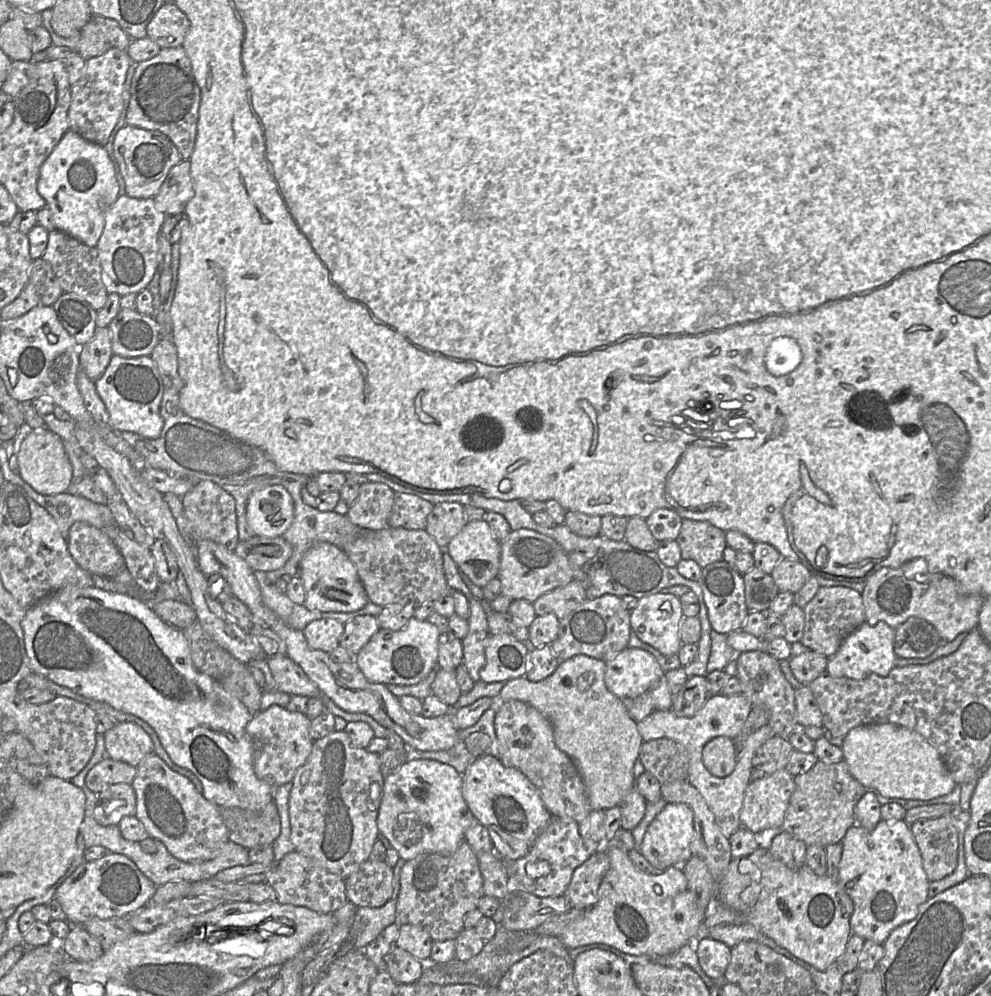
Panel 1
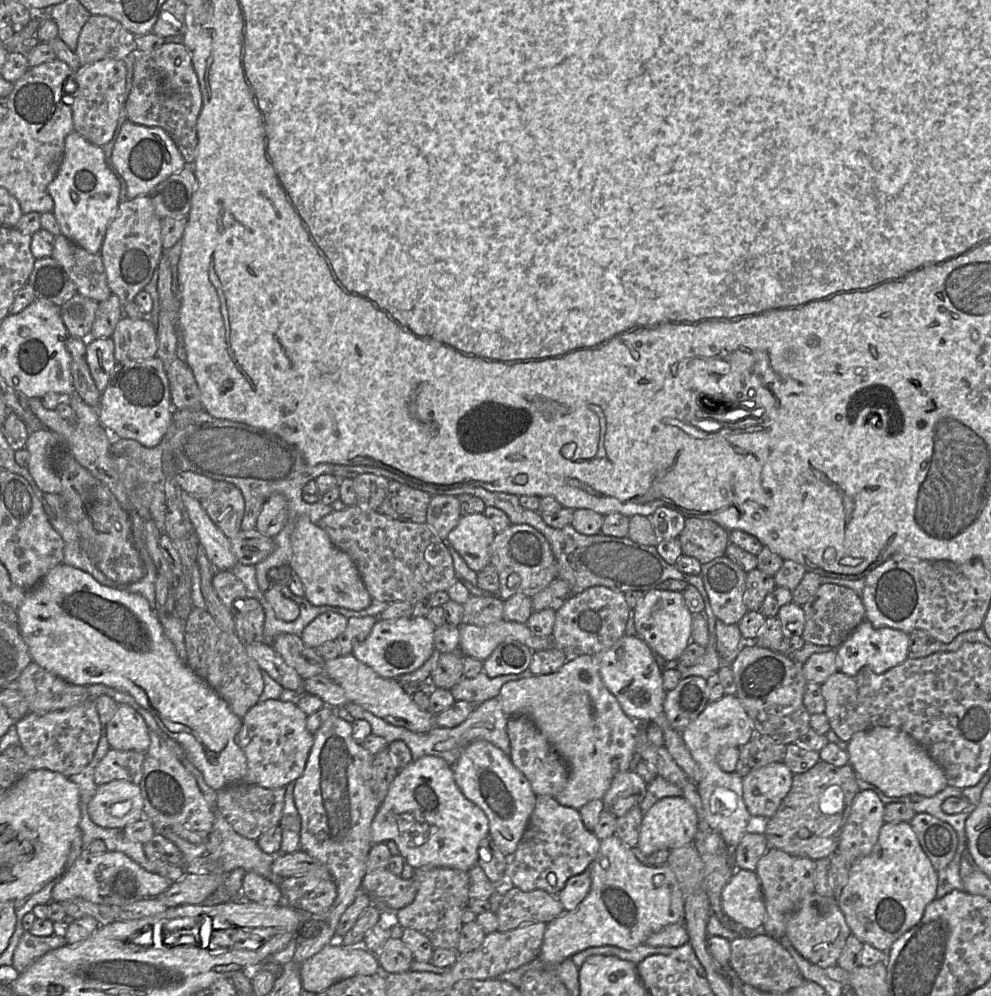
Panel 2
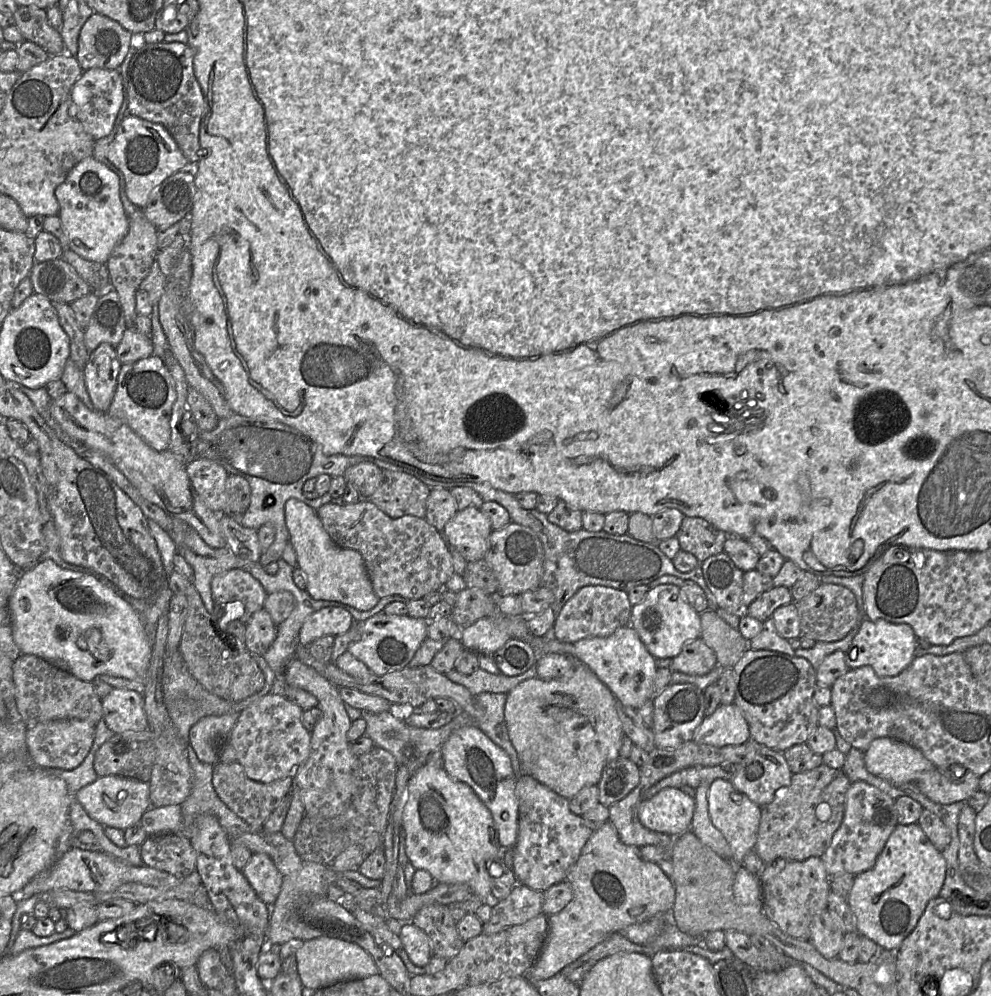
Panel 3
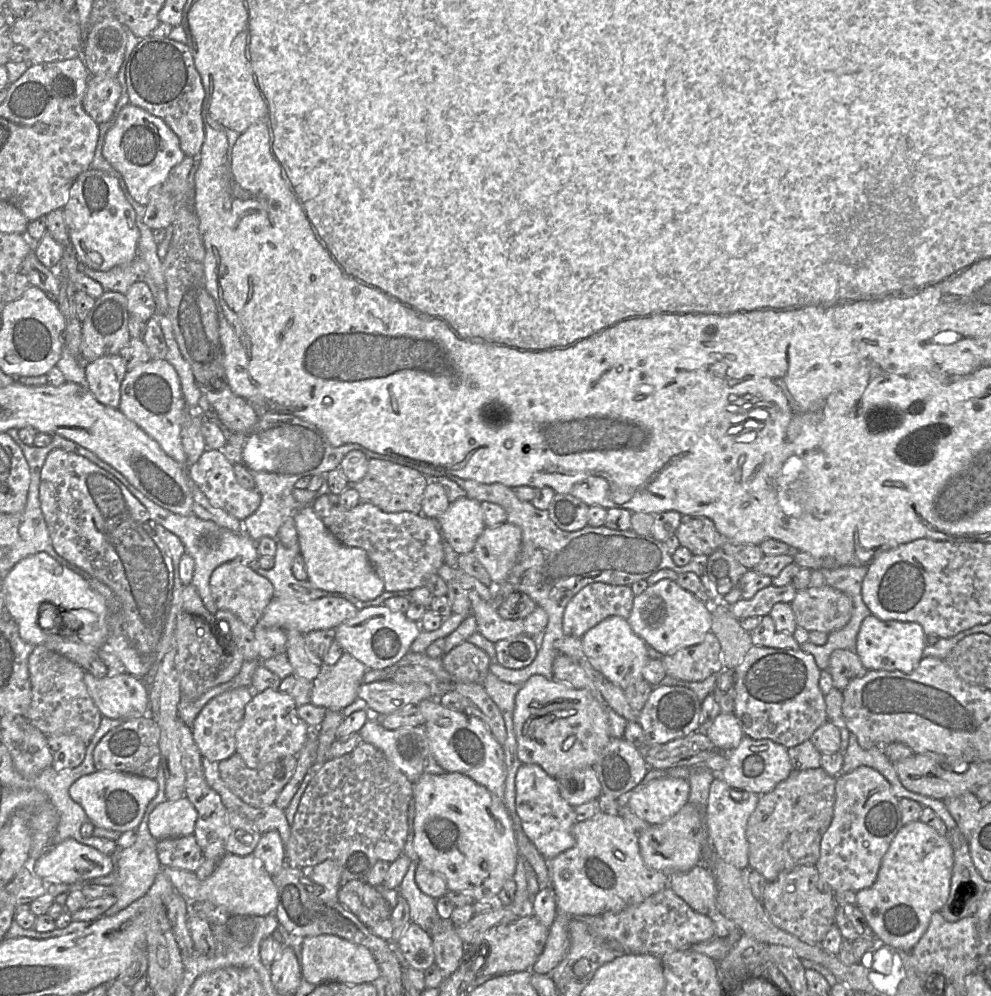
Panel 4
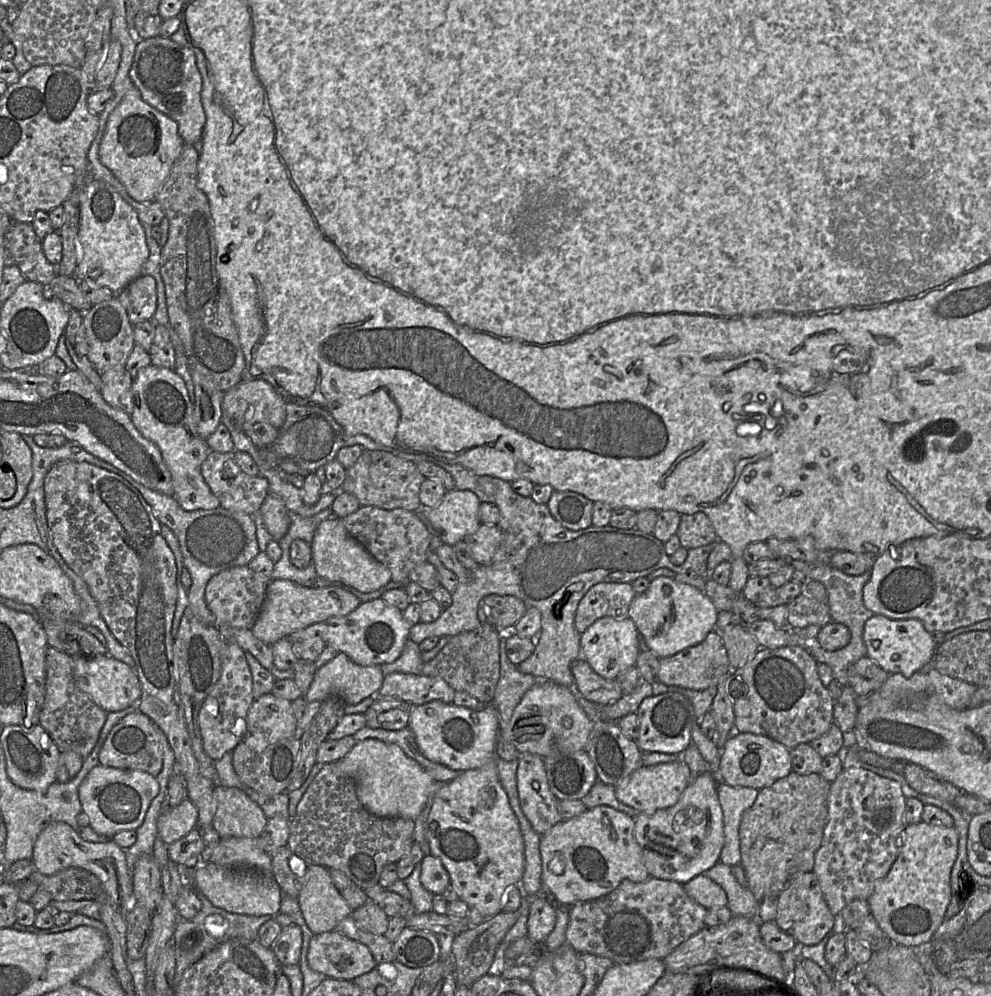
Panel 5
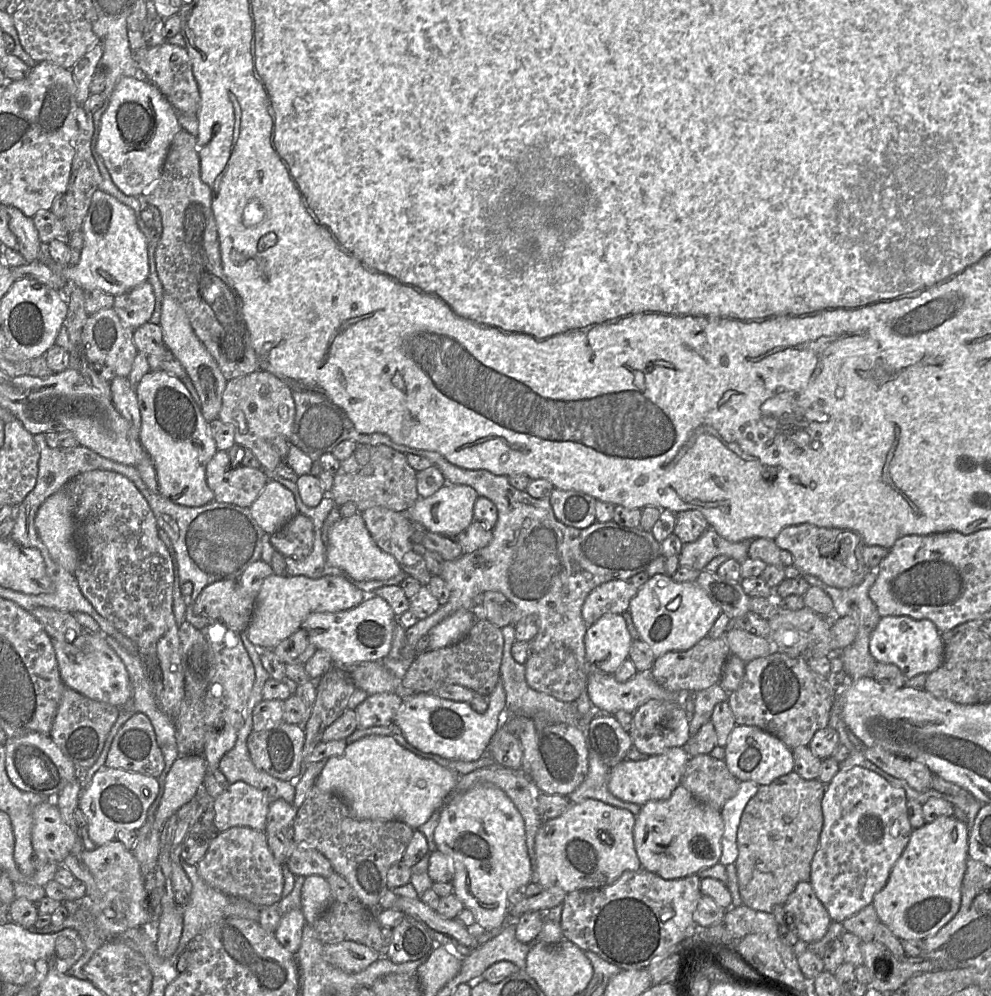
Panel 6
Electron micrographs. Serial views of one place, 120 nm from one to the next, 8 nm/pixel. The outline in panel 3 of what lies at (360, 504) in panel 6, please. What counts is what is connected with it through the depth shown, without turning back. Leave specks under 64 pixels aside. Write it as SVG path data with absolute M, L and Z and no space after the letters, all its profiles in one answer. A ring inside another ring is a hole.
M383 469L382 481L368 500L391 518L411 515L425 519L430 489L402 470Z

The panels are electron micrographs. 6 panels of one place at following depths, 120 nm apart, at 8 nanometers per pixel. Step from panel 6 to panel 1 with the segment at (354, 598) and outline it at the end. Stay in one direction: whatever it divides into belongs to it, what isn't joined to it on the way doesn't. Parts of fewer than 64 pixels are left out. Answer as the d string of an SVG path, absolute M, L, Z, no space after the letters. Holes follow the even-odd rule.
M322 618L310 622L303 630L303 635L310 648L330 653L339 645L343 632L343 623L335 619Z

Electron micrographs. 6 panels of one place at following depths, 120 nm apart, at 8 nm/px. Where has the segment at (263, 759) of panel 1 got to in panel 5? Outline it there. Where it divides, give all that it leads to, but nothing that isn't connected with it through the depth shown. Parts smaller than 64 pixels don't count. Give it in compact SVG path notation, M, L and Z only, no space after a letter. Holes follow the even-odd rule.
M272 693L254 700L246 718L244 743L256 752L262 752L283 739L297 737L299 730L291 702Z

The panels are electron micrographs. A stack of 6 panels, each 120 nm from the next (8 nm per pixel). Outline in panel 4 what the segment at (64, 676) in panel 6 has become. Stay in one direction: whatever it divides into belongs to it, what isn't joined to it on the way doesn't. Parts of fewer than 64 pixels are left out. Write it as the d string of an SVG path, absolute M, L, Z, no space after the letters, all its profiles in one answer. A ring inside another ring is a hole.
M85 671L85 684L102 717L128 720L149 714L149 687L129 674L109 674L102 678Z

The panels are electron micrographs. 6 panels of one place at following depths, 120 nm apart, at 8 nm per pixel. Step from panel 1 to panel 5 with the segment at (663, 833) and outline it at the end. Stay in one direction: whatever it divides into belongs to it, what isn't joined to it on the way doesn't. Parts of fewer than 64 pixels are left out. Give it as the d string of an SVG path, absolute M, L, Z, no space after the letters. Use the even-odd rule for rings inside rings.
M683 759L660 763L654 766L642 765L625 781L615 787L615 794L620 802L631 806L639 813L653 814L659 809L668 808L676 804L693 777L694 775L692 775Z

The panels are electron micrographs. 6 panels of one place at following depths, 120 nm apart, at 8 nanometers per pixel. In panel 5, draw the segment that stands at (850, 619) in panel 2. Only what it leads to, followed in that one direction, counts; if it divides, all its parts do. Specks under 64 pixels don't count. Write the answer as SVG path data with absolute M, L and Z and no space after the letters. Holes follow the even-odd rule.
M803 592L787 604L787 628L801 629L808 625L824 626L831 621L827 602Z

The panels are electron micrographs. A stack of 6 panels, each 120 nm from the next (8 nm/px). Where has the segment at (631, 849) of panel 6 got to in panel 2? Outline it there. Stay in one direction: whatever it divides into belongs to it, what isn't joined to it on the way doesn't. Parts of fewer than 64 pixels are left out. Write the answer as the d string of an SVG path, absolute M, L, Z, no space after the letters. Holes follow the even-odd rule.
M616 834L600 840L599 851L588 869L592 880L588 895L575 910L564 912L547 924L539 954L539 958L547 964L559 964L590 947L611 945L632 950L645 944L650 935L664 927L684 923L686 896L672 869L667 864L649 866L641 863Z

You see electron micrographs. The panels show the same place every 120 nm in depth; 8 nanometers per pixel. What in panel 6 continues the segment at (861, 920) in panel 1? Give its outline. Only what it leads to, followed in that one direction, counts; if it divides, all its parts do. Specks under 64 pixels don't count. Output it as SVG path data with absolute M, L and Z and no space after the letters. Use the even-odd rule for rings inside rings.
M940 816L932 823L913 829L885 886L873 898L880 922L900 940L924 940L935 935L960 909L968 850L967 824L954 816Z

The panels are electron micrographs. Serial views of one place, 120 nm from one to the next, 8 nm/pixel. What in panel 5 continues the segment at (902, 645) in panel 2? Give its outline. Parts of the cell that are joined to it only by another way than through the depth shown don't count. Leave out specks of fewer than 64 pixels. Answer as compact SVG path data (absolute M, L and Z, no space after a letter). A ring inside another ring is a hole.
M874 614L865 622L863 641L867 649L867 657L889 674L901 673L906 678L910 678L929 663L933 663L938 646L921 621L891 619L879 614Z

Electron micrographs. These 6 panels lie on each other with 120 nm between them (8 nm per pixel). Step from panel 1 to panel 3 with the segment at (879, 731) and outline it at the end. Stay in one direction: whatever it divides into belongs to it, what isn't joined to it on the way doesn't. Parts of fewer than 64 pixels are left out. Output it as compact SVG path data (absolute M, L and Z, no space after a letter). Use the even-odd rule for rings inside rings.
M890 737L873 740L864 762L871 774L893 785L915 783L921 773L936 768L919 749Z

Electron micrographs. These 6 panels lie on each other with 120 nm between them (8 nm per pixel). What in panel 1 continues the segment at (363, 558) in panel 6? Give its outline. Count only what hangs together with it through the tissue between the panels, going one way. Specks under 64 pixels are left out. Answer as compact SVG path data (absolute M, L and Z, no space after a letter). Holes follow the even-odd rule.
M331 543L313 544L301 559L298 576L305 590L304 606L310 611L354 612L369 602L355 564L342 549Z

